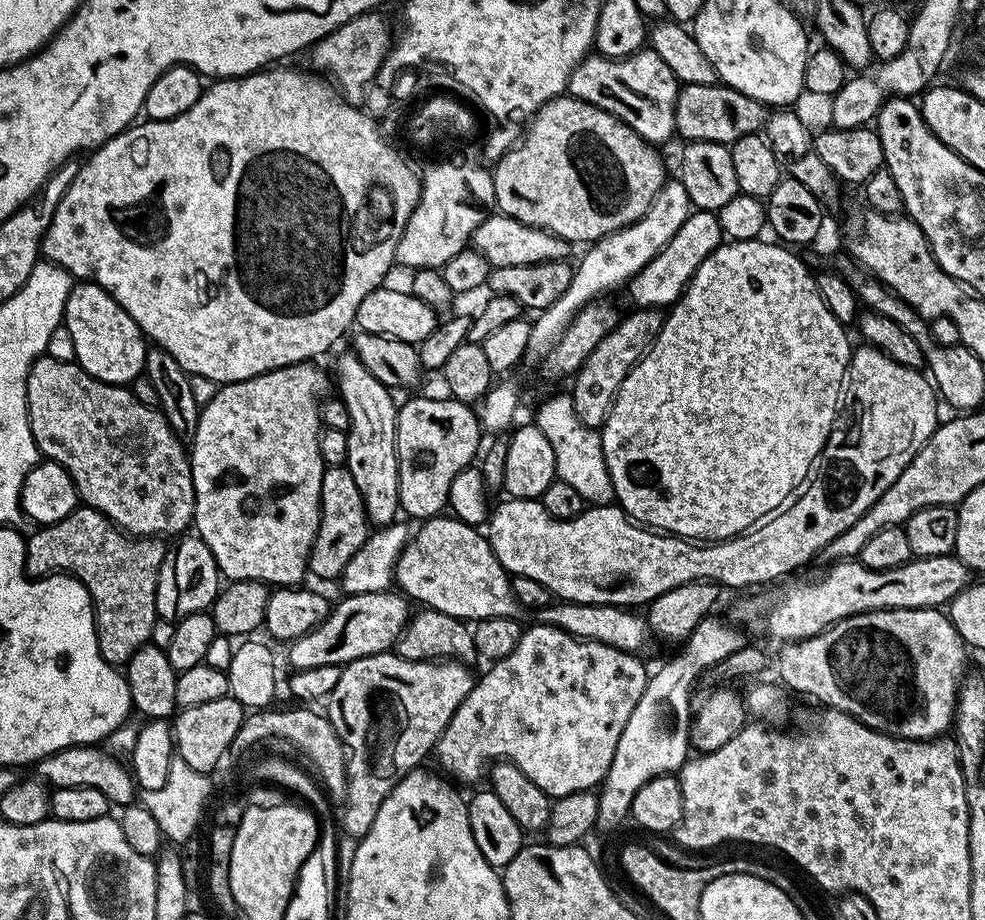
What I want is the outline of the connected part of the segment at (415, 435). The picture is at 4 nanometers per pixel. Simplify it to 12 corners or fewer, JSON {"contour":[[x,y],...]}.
{"contour":[[416,396],[396,413],[400,510],[448,508],[477,459],[473,405]]}

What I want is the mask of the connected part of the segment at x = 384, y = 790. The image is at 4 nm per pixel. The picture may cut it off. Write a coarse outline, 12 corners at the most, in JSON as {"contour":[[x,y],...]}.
{"contour":[[464,662],[343,665],[343,831],[370,830],[470,694]]}

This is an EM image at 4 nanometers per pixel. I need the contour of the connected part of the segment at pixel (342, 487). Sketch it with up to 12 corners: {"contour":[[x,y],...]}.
{"contour":[[347,466],[325,467],[308,571],[339,581],[370,535]]}

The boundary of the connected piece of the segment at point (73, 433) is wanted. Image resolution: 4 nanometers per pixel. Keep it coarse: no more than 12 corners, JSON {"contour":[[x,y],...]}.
{"contour":[[45,354],[36,447],[129,536],[183,533],[192,462],[160,408]]}

